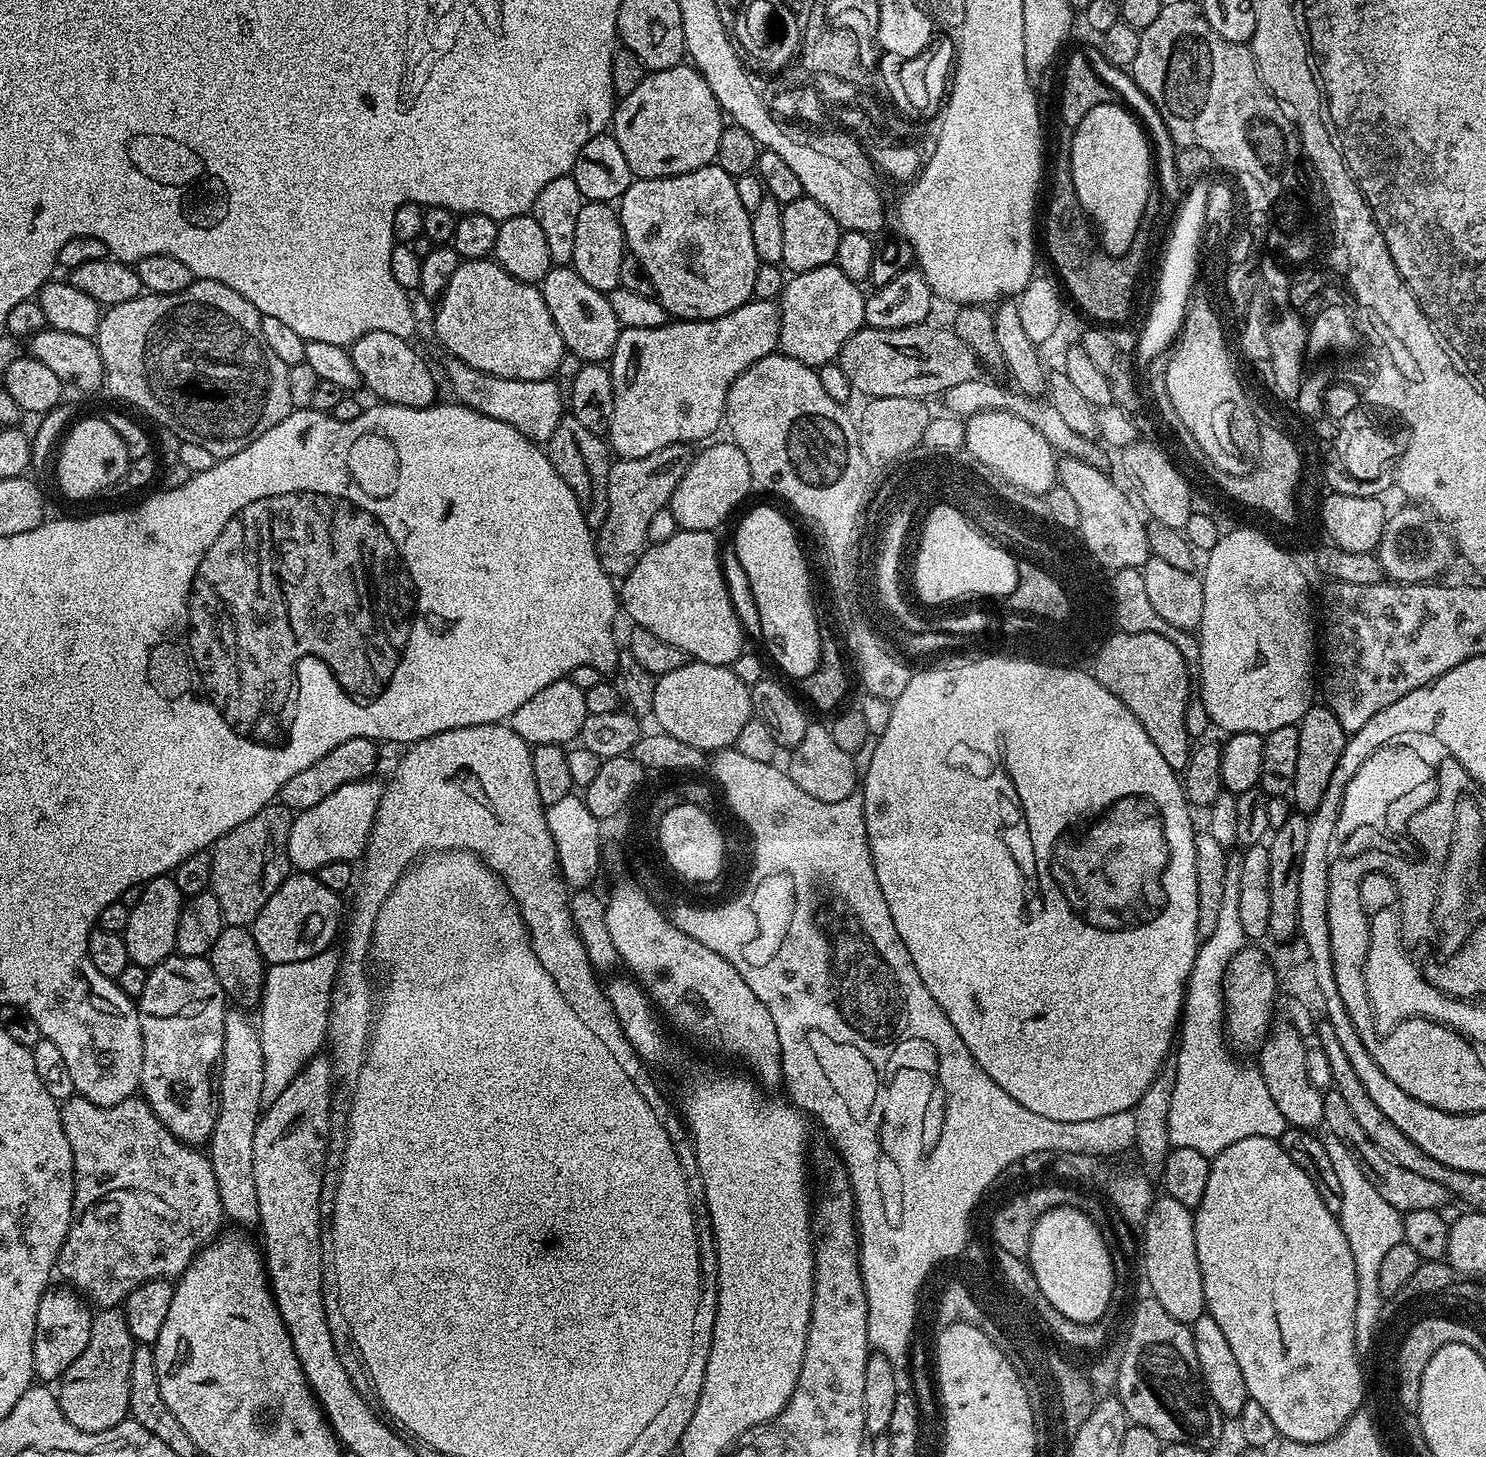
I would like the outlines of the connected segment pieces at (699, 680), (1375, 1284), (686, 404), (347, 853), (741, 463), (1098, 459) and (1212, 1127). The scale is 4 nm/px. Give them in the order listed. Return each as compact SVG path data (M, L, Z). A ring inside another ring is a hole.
M689 662L678 670L670 670L670 674L659 677L654 690L654 702L651 715L656 716L659 731L678 738L678 742L686 742L705 753L712 754L717 750L728 750L735 745L738 733L748 720L753 719L752 694L749 685L738 682L731 667L723 664L702 664Z
M1330 1135L1323 1137L1326 1155L1334 1165L1334 1174L1338 1174L1338 1182L1342 1186L1342 1210L1338 1219L1346 1234L1346 1242L1350 1242L1350 1254L1354 1254L1354 1270L1358 1278L1358 1306L1354 1306L1354 1330L1357 1345L1371 1341L1374 1329L1379 1322L1379 1315L1385 1305L1380 1285L1380 1267L1386 1259L1386 1253L1404 1243L1404 1216L1394 1206L1385 1204L1382 1194L1374 1190L1370 1178L1362 1174L1354 1154L1338 1138Z
M753 299L747 304L738 306L738 310L713 320L676 320L657 328L624 328L616 343L616 349L612 351L610 357L610 371L612 374L612 385L614 386L614 414L610 418L606 440L610 445L611 451L619 459L629 460L630 458L646 458L646 454L654 454L654 450L662 450L671 444L691 445L693 443L692 440L705 439L704 441L707 441L709 439L707 436L716 427L721 427L724 418L724 407L726 406L726 394L730 390L734 378L738 378L738 374L742 374L749 366L754 362L758 362L764 356L773 355L777 351L779 343L780 310L776 300Z
M376 778L350 782L346 786L338 786L338 790L334 790L334 794L322 798L322 802L318 802L318 806L310 806L310 810L295 813L288 839L289 865L293 869L315 874L322 866L326 866L326 862L359 861L363 857L364 849L368 846L368 839L376 821L376 811L380 805L384 789L385 785L379 784Z
M731 442L725 444L709 443L705 452L700 452L691 457L686 474L678 482L674 490L670 507L672 517L676 520L677 529L685 532L710 532L719 529L719 524L743 502L748 496L748 491L753 491L754 485L750 474L750 462L746 462L746 454L738 450L738 446Z
M979 378L968 382L959 383L956 386L946 389L942 394L942 400L949 413L953 416L967 418L975 414L975 412L1009 412L1018 418L1022 418L1022 422L1030 422L1030 426L1034 426L1042 434L1042 438L1046 438L1046 442L1050 442L1050 446L1061 457L1073 456L1087 464L1097 466L1103 465L1105 449L1095 443L1097 442L1091 436L1083 436L1077 434L1073 428L1068 425L1062 417L1059 416L1058 410L1054 410L1051 406L1040 408L1041 401L1034 397L1023 396L1016 390L1007 392L1000 384L995 384L992 380Z
M1236 854L1229 855L1228 865L1226 866L1226 891L1222 897L1222 907L1218 909L1218 922L1214 929L1214 934L1210 934L1210 938L1201 940L1199 948L1196 950L1194 958L1194 966L1190 970L1189 980L1192 982L1185 993L1184 1011L1182 1019L1178 1025L1178 1047L1175 1049L1177 1058L1177 1081L1175 1083L1173 1097L1170 1103L1169 1114L1169 1142L1172 1148L1189 1148L1190 1150L1198 1150L1198 1154L1209 1158L1215 1158L1222 1150L1226 1150L1226 1146L1230 1146L1234 1142L1242 1142L1242 1138L1254 1138L1255 1136L1265 1136L1271 1140L1279 1140L1281 1134L1280 1128L1288 1129L1290 1126L1286 1122L1286 1118L1282 1118L1282 1110L1278 1110L1278 1106L1274 1106L1274 1098L1270 1098L1270 1090L1266 1090L1266 1082L1260 1077L1259 1071L1255 1067L1247 1068L1244 1064L1239 1064L1234 1057L1228 1056L1229 1041L1226 1039L1226 1005L1224 1002L1224 975L1228 972L1230 962L1234 957L1246 947L1246 937L1242 930L1242 902L1239 896L1242 895L1242 870L1240 869L1240 856Z

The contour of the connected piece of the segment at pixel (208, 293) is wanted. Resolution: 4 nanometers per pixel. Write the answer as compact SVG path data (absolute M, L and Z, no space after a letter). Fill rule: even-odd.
M193 279L192 284L178 294L141 294L135 296L130 302L118 302L101 315L100 325L94 337L98 350L102 354L104 384L118 399L133 404L137 408L135 409L137 413L145 412L154 423L161 424L168 432L173 432L178 438L177 441L194 442L210 450L210 454L218 458L238 454L238 450L250 446L254 438L266 434L270 426L278 426L278 422L282 422L282 418L286 418L294 410L290 402L290 389L286 382L288 365L282 362L282 358L278 358L278 354L274 354L274 350L270 350L270 346L266 346L266 338L262 338L260 318L260 311L250 302L246 302L246 298L238 294L238 290L230 290L230 286L222 286L222 282L213 280Z

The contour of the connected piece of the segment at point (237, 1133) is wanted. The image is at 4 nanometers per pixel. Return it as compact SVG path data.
M232 1006L224 1013L224 1053L220 1059L220 1109L212 1138L206 1145L208 1161L214 1166L214 1182L218 1182L218 1198L229 1221L236 1224L259 1225L258 1186L254 1186L254 1130L258 1126L262 1109L262 1042L257 1025L247 1016L247 1011Z

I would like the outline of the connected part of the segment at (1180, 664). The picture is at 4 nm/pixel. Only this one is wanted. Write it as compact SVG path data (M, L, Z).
M1117 631L1111 635L1111 644L1100 655L1097 672L1100 685L1110 690L1110 694L1114 694L1114 698L1142 722L1142 730L1150 734L1150 742L1158 746L1162 759L1175 772L1183 773L1190 751L1190 737L1186 730L1190 673L1180 647L1157 632Z

